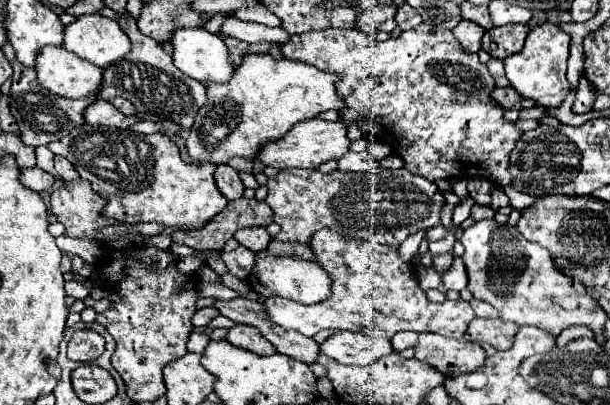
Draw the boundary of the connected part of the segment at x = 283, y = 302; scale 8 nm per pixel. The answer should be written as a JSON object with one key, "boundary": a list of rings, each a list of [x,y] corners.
{"boundary":[[[321,228],[311,236],[309,248],[331,278],[331,296],[309,306],[289,298],[265,298],[269,318],[285,330],[297,330],[307,338],[323,328],[363,332],[383,338],[393,338],[401,330],[411,330],[435,332],[461,340],[469,322],[475,318],[465,300],[445,300],[443,304],[427,300],[425,292],[419,288],[413,266],[401,260],[397,246],[379,244],[377,240],[355,240],[331,228]]]}

